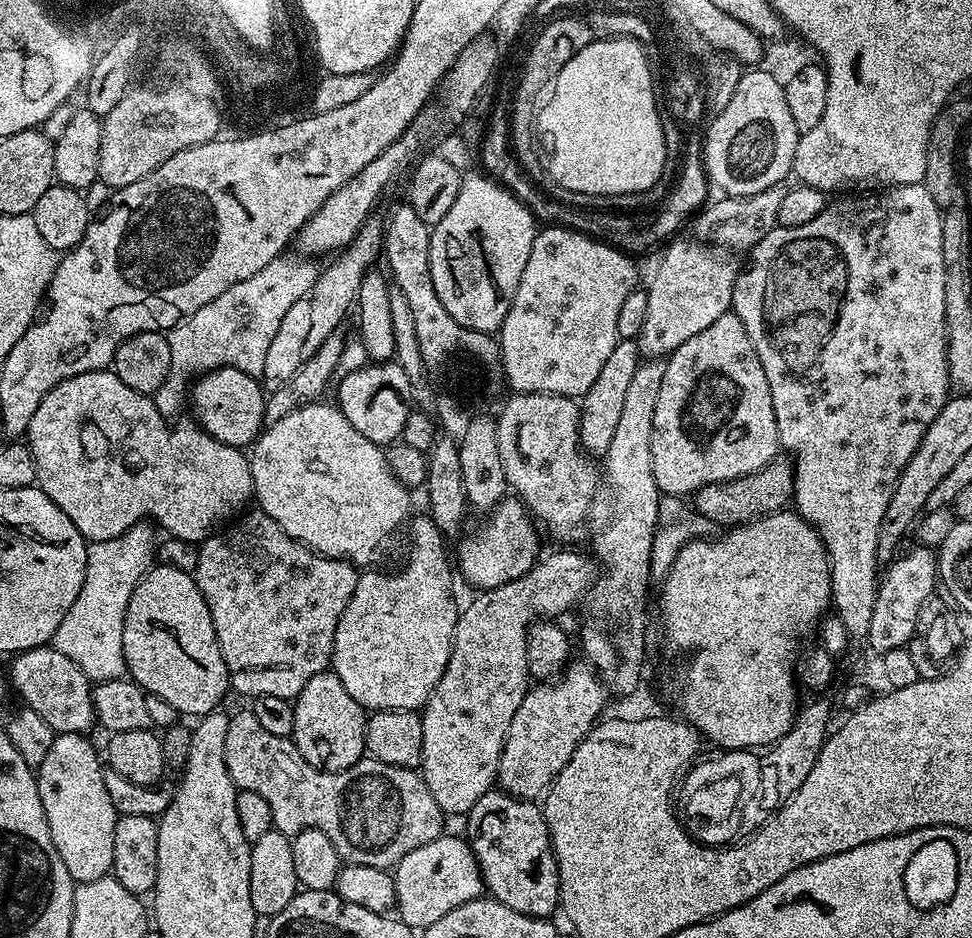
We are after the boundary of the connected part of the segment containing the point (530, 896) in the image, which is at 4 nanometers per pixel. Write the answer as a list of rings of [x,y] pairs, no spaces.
[[[493,790],[482,794],[466,816],[467,835],[487,895],[518,914],[555,917],[560,908],[560,875],[541,805]]]

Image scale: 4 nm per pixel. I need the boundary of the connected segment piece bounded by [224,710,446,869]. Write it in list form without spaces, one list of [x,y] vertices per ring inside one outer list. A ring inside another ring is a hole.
[[[244,710],[229,719],[224,757],[226,770],[239,791],[257,792],[262,794],[262,798],[266,798],[275,831],[291,838],[307,828],[322,830],[322,834],[326,834],[326,838],[334,842],[334,850],[338,850],[341,861],[349,864],[391,869],[399,860],[406,858],[410,850],[426,846],[428,840],[436,840],[445,831],[445,813],[440,811],[438,802],[434,802],[434,794],[430,794],[419,771],[390,766],[386,762],[371,758],[361,758],[346,770],[322,772],[310,766],[306,758],[302,758],[302,754],[289,737],[275,736],[267,730],[262,730],[258,718],[254,718],[250,710]]]

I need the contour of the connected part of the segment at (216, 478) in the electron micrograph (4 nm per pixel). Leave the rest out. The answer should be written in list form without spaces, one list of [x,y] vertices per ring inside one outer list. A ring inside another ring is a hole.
[[[111,370],[87,372],[78,374],[74,378],[66,378],[61,384],[54,386],[54,390],[50,390],[50,394],[46,394],[46,398],[42,398],[42,402],[38,402],[38,410],[34,410],[34,418],[30,418],[30,426],[26,433],[28,449],[34,454],[38,487],[72,519],[74,526],[78,526],[84,539],[89,542],[118,538],[126,530],[130,530],[130,526],[141,523],[145,518],[151,518],[161,529],[164,527],[168,531],[165,533],[169,537],[189,542],[203,542],[208,539],[210,534],[215,533],[221,526],[227,525],[233,517],[243,513],[249,507],[249,505],[247,506],[248,500],[250,504],[254,496],[252,466],[249,457],[241,449],[218,442],[218,438],[205,432],[198,423],[180,423],[173,423],[170,427],[169,421],[164,420],[162,414],[158,414],[151,395],[138,390],[130,390],[130,386],[126,386],[126,382],[122,382],[122,378],[118,378],[116,373]]]

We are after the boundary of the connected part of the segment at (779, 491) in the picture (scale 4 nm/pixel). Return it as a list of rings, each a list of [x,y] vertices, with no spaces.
[[[774,459],[762,470],[738,480],[724,480],[721,484],[702,486],[691,497],[690,504],[702,518],[709,519],[724,530],[738,528],[741,524],[750,524],[762,516],[769,516],[775,512],[783,512],[793,503],[796,495],[796,474],[793,465],[785,460]]]

